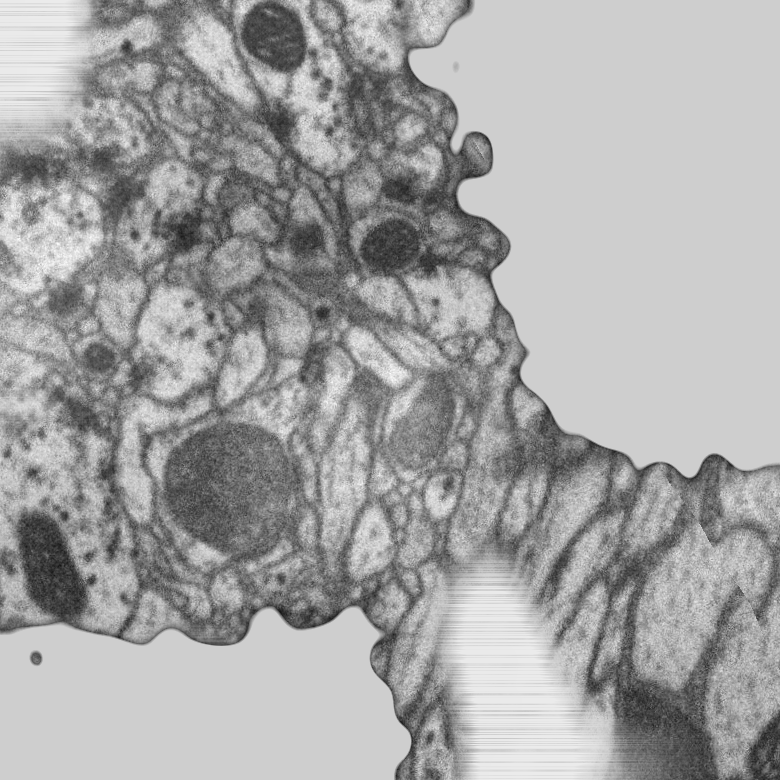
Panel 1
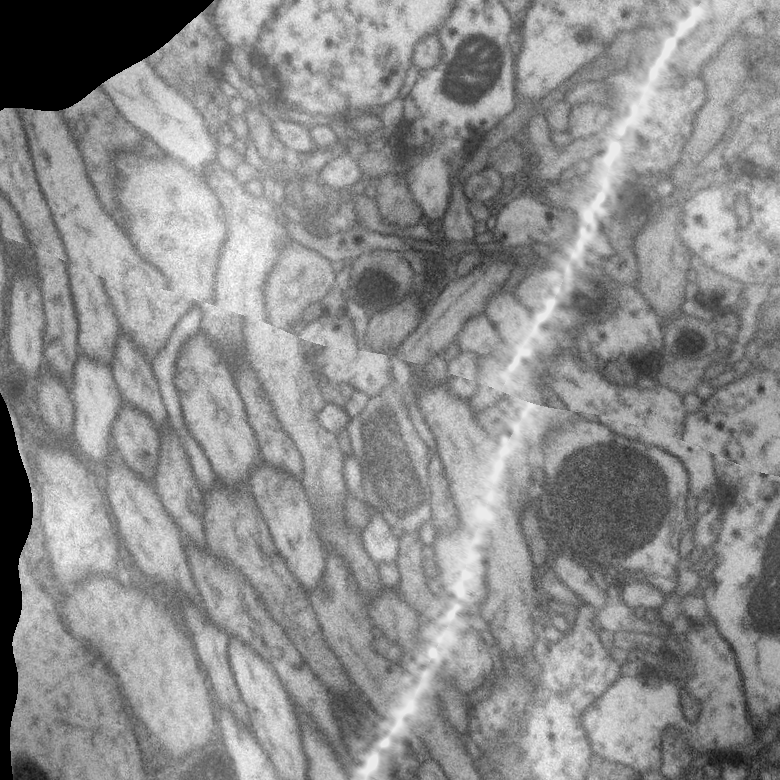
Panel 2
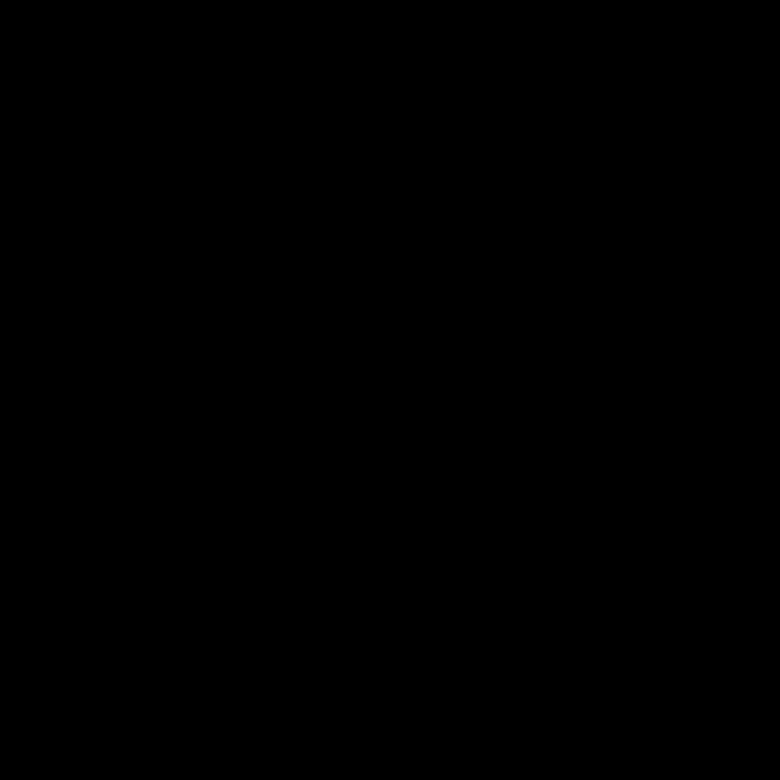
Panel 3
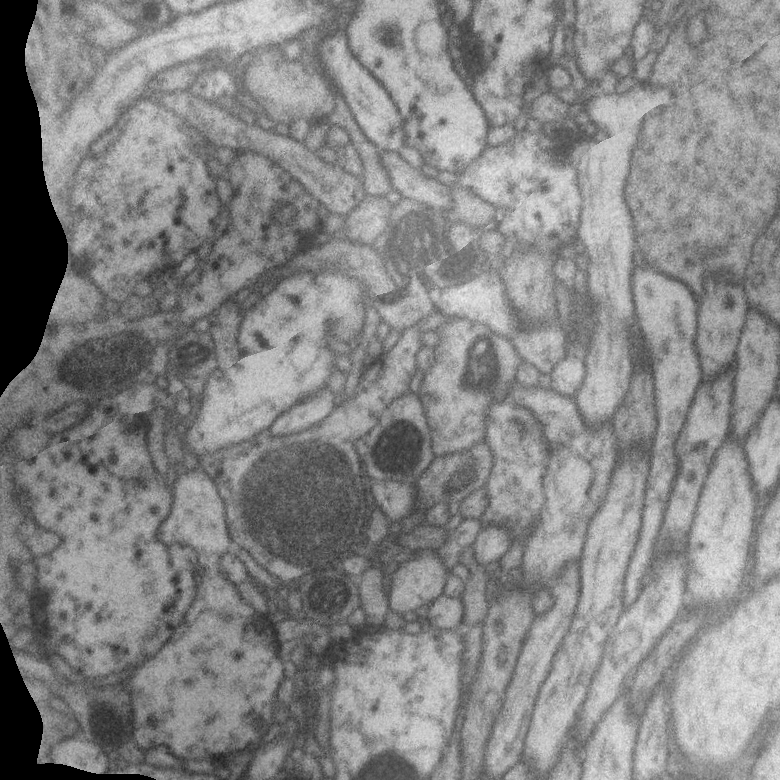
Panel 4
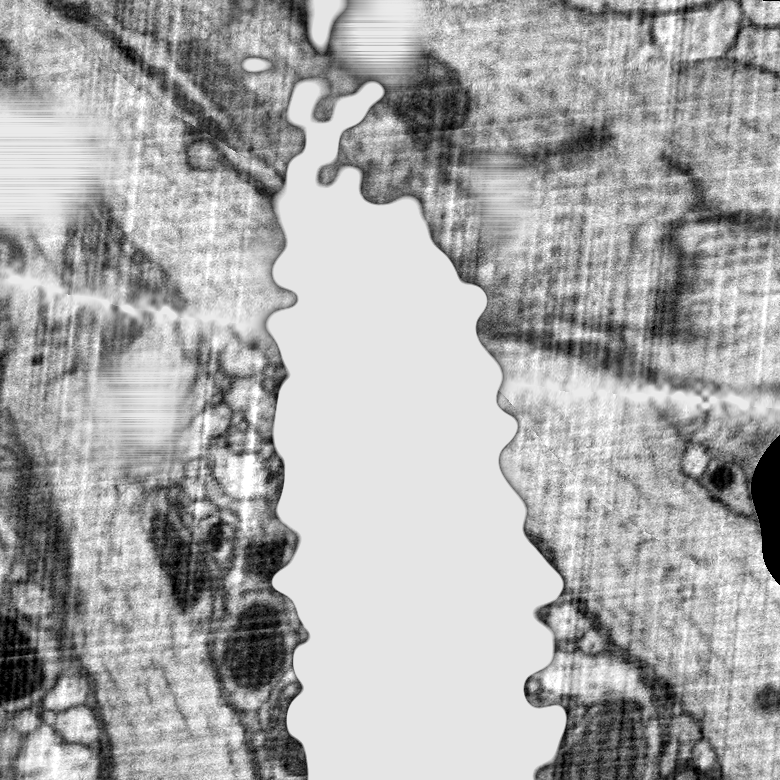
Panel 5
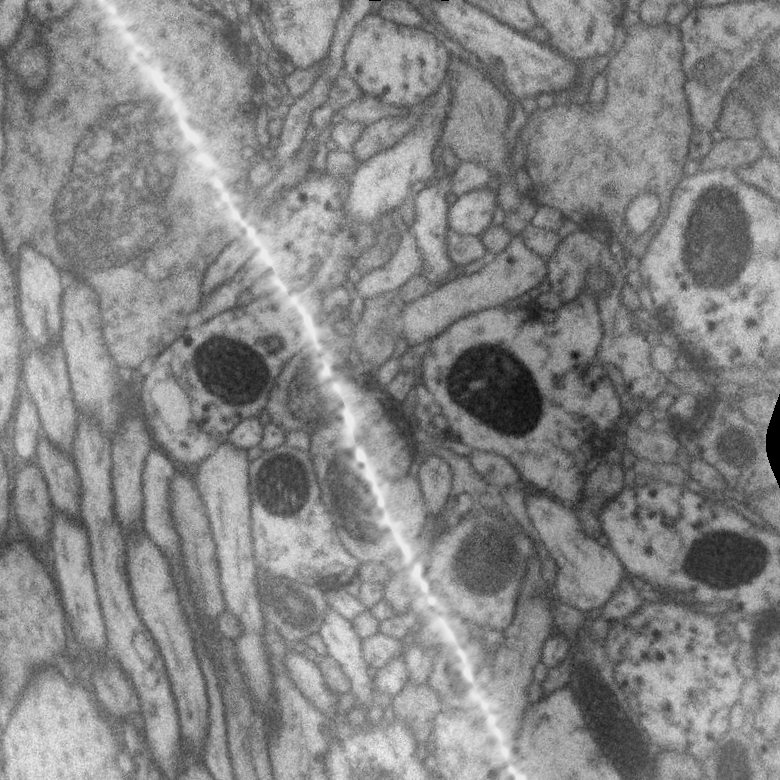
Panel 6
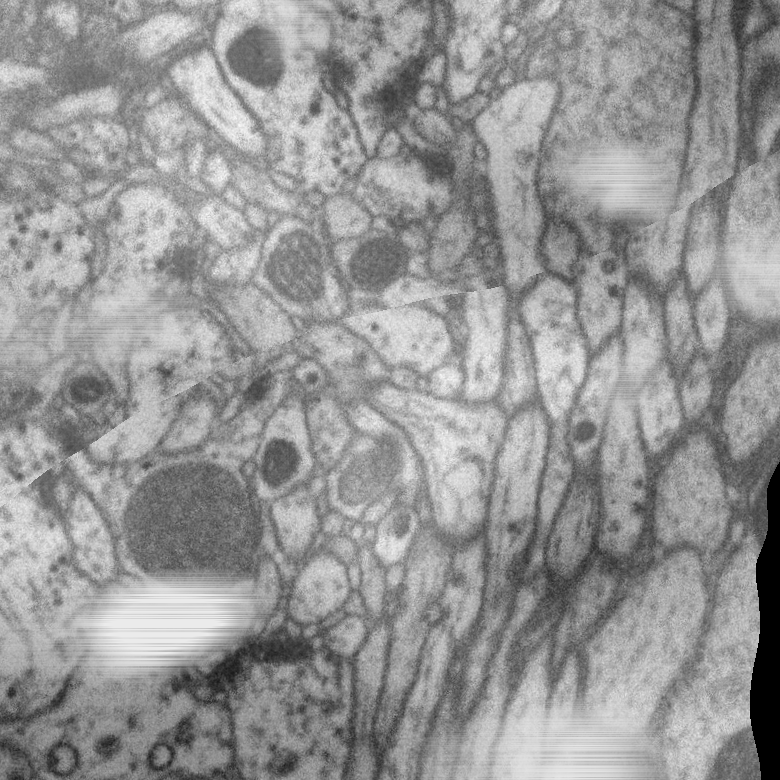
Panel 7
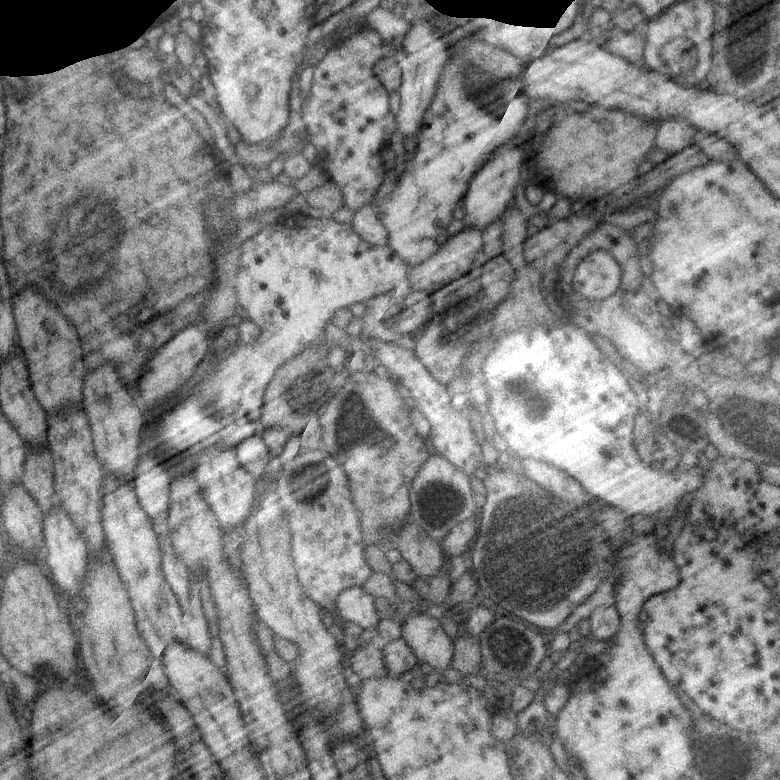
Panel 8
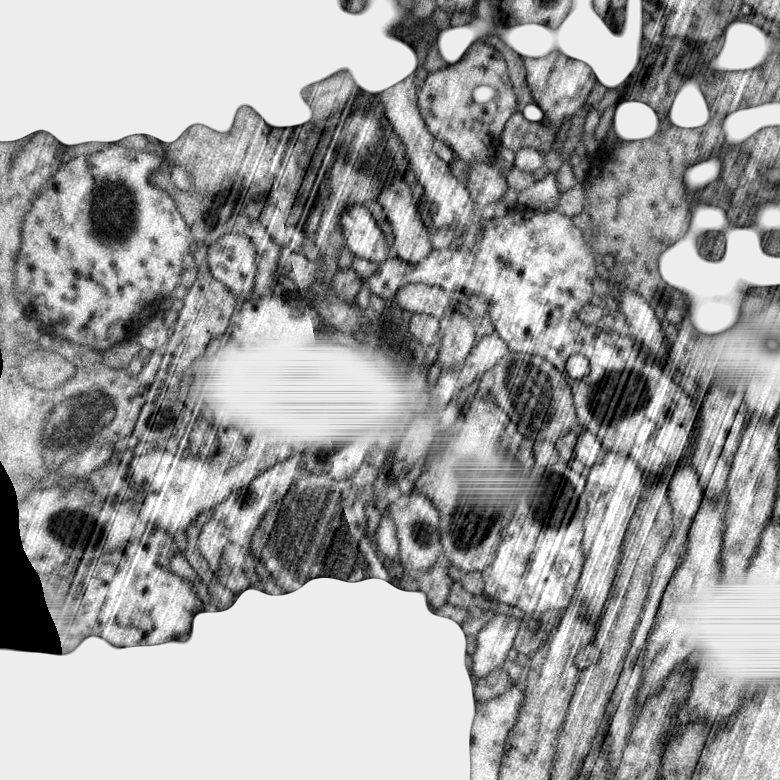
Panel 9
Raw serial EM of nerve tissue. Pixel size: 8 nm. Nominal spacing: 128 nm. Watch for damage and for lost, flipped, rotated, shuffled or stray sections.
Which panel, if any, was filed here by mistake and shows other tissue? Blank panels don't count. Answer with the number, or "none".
5

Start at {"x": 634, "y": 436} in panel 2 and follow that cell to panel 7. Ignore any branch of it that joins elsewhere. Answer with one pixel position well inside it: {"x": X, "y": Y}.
{"x": 93, "y": 554}

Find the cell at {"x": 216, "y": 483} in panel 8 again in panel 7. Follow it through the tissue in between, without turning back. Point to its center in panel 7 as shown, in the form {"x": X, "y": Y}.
{"x": 510, "y": 130}

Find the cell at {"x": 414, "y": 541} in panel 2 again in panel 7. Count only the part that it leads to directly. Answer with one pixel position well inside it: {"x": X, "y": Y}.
{"x": 371, "y": 572}

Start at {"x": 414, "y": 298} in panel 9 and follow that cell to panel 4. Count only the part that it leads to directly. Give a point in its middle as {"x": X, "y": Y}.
{"x": 410, "y": 183}

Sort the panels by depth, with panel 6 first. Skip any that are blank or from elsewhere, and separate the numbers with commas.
6, 9, 8, 4, 7, 1, 2

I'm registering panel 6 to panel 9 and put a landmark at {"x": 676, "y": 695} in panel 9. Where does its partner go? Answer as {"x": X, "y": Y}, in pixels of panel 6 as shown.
{"x": 151, "y": 663}

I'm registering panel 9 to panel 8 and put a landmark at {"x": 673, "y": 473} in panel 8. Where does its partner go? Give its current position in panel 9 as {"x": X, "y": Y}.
{"x": 171, "y": 460}

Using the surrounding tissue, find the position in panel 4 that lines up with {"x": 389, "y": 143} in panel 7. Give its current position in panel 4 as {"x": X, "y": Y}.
{"x": 512, "y": 124}

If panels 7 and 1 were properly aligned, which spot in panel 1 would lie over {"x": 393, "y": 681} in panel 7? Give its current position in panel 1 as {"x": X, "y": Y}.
{"x": 436, "y": 652}

